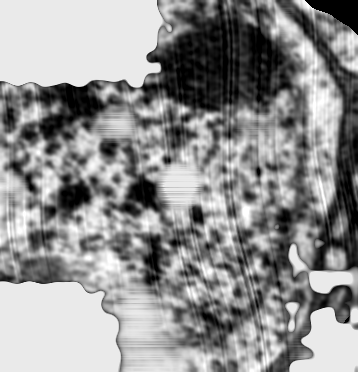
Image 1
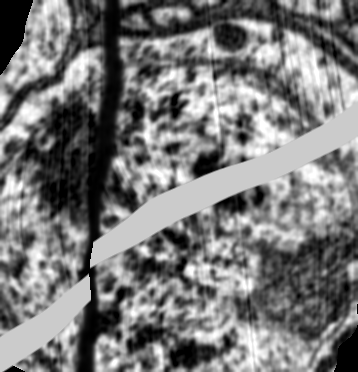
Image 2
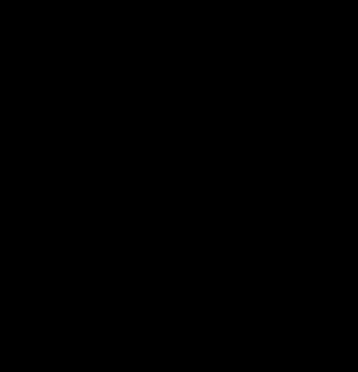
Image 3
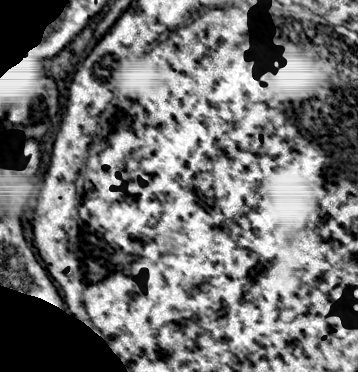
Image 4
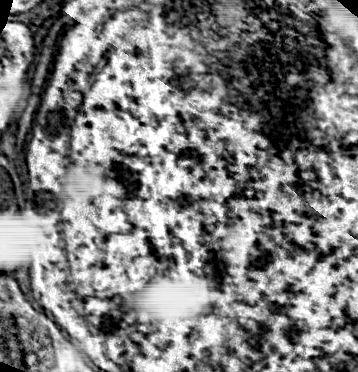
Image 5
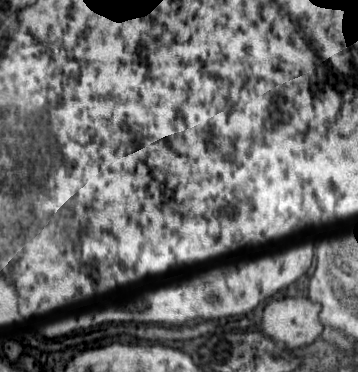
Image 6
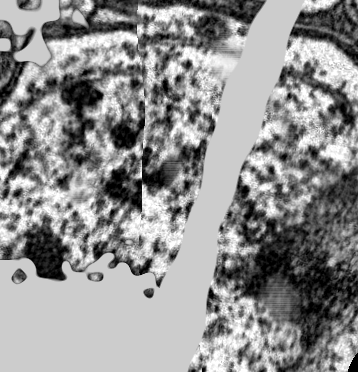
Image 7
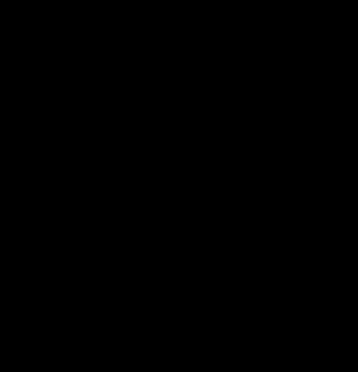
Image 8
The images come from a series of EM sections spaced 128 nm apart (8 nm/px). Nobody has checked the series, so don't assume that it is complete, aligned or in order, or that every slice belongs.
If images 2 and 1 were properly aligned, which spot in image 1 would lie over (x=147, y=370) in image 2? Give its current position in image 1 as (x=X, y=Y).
(x=13, y=115)

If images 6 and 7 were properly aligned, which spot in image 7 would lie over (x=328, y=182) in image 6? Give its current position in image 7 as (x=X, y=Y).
(x=7, y=180)

